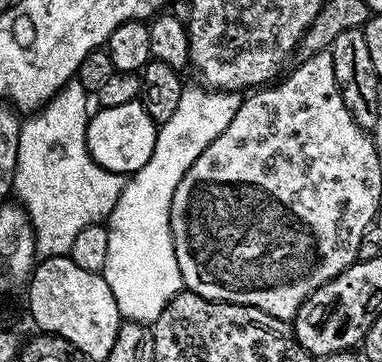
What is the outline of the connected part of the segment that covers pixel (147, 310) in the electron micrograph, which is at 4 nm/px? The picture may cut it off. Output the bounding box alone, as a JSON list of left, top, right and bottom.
[102,87,240,325]

